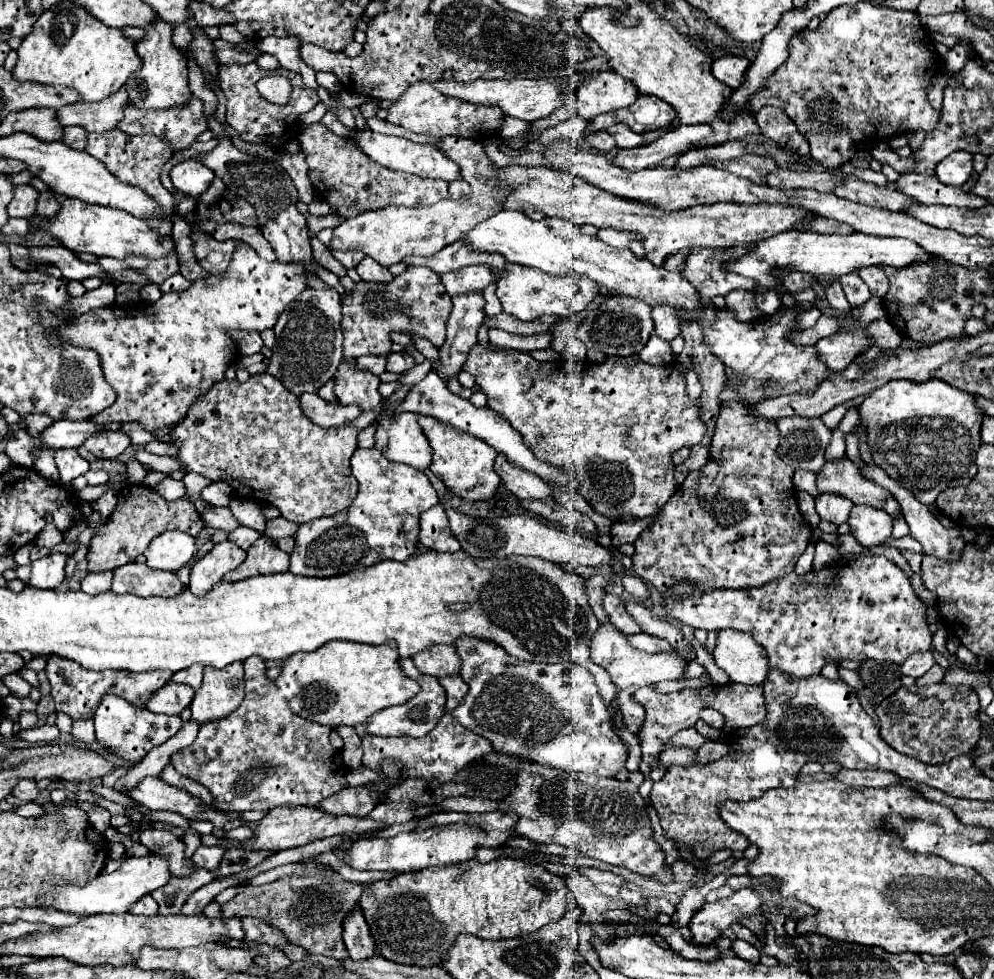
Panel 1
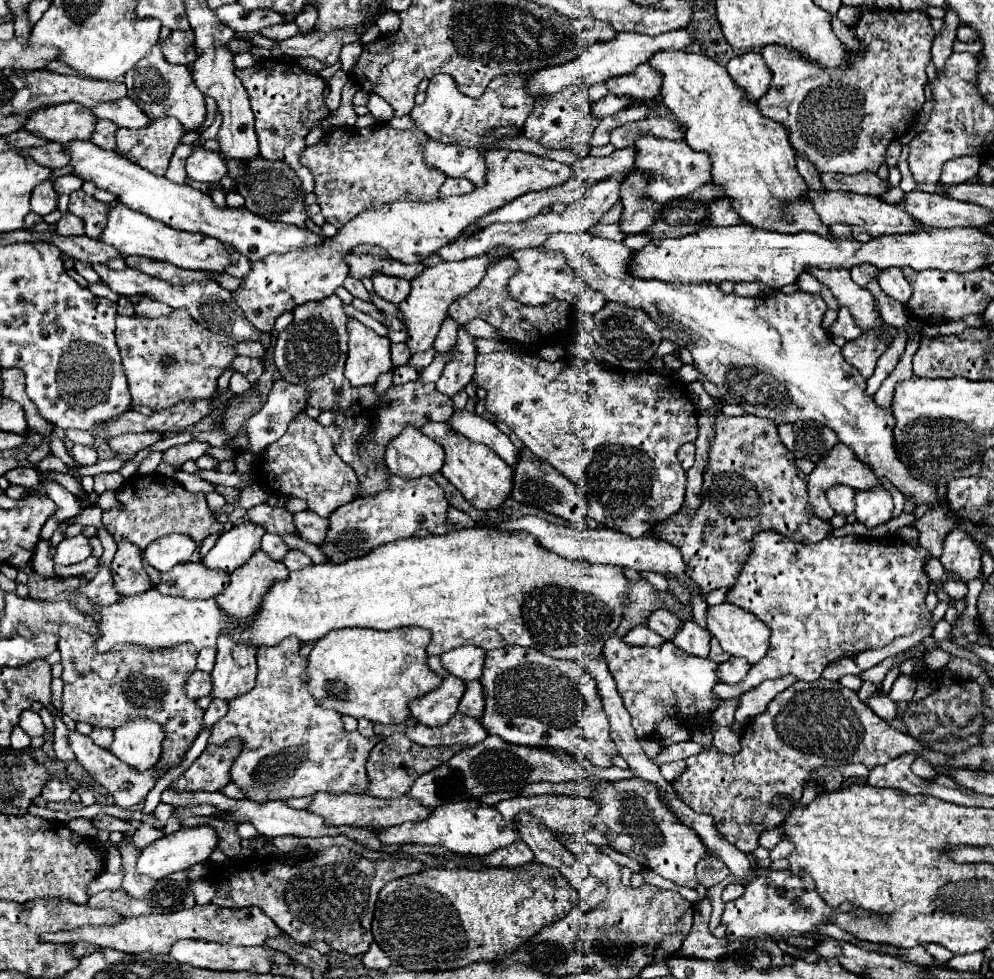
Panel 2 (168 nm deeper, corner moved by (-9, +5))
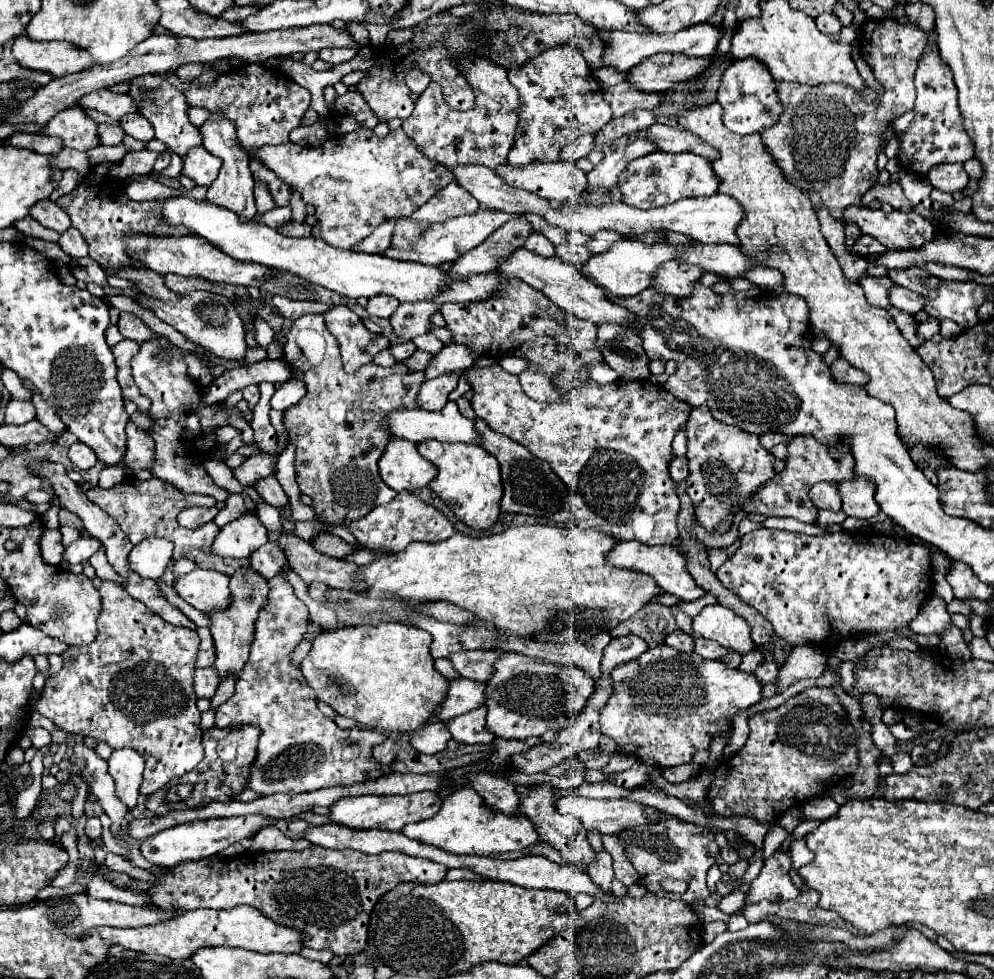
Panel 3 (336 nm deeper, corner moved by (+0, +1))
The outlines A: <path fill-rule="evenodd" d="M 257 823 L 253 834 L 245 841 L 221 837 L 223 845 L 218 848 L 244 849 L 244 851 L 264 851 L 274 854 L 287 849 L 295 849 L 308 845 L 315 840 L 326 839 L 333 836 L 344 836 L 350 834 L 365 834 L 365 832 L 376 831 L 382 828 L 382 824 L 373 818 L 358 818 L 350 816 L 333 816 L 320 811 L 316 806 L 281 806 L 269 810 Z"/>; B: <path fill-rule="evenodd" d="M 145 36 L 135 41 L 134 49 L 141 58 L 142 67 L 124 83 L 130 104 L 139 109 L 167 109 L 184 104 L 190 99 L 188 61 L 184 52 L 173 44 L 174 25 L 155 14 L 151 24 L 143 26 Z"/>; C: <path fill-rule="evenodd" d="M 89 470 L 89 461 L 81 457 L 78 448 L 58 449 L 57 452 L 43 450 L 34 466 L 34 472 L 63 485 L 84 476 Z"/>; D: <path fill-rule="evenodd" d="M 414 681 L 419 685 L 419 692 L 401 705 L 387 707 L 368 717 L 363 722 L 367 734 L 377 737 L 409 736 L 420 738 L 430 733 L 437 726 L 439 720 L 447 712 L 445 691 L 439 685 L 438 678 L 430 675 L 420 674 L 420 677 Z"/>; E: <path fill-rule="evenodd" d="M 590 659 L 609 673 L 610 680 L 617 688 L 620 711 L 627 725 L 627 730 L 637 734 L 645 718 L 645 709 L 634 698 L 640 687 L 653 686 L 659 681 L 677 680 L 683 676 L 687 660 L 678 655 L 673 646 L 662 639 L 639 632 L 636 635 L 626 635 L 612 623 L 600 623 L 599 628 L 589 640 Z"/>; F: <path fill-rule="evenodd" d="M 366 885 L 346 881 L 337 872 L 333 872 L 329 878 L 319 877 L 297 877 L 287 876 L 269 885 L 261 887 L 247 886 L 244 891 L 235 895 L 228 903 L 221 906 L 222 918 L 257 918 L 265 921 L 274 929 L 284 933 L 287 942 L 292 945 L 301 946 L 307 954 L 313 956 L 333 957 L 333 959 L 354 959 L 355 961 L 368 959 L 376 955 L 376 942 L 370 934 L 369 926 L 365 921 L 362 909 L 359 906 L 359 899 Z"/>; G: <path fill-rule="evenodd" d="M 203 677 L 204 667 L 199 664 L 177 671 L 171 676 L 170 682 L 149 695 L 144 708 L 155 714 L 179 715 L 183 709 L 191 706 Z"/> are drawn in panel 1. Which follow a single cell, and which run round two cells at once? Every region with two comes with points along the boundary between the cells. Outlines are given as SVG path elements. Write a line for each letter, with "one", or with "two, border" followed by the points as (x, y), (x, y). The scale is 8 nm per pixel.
A: one
B: one
C: two, border (54, 452), (53, 460), (57, 469), (58, 481)
D: one
E: two, border (628, 636), (627, 639), (636, 648), (646, 652), (653, 653), (672, 650)
F: two, border (358, 906), (354, 907), (341, 921), (341, 938), (349, 957)
G: two, border (169, 682), (188, 684), (195, 691)

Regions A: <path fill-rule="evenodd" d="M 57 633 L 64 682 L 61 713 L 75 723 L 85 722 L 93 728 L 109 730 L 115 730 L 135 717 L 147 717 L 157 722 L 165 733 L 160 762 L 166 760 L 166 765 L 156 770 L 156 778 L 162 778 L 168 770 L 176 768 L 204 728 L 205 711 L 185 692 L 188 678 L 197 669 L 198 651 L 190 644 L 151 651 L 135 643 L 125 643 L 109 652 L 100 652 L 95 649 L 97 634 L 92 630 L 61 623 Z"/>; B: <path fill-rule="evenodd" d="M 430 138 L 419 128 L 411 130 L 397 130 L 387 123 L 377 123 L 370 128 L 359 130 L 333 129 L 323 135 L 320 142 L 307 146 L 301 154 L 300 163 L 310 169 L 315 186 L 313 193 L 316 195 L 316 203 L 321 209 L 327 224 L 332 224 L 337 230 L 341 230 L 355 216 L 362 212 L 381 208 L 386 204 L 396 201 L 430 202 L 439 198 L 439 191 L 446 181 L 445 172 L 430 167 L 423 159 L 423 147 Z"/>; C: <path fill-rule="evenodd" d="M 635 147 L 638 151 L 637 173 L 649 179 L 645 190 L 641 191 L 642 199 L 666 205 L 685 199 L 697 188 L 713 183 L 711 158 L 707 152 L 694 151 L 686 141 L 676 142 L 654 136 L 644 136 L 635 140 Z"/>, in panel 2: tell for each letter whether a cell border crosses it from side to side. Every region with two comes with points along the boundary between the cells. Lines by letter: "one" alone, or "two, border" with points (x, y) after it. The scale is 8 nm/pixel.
A: one
B: one
C: one

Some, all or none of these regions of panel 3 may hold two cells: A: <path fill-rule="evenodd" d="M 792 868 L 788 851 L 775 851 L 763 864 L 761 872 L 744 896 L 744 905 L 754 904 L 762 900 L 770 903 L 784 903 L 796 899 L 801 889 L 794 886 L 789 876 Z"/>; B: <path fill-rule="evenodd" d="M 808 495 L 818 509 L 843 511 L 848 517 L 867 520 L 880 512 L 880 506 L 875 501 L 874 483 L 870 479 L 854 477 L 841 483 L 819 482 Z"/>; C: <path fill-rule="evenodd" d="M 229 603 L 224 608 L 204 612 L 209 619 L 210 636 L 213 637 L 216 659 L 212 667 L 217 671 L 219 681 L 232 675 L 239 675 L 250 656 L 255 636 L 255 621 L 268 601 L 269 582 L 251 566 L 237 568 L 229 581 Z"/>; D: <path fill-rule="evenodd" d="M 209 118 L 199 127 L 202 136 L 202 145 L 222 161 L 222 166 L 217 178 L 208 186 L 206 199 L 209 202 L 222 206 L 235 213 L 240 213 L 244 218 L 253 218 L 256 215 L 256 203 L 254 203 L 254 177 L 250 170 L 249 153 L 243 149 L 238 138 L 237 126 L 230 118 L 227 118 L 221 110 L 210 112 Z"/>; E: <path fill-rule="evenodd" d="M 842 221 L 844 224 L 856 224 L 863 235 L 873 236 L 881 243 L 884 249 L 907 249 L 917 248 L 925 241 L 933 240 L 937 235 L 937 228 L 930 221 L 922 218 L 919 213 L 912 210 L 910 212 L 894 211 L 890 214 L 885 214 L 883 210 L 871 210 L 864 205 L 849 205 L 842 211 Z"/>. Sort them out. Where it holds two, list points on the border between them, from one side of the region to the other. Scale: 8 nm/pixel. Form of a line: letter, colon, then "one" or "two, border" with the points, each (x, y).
A: one
B: two, border (838, 483), (838, 494), (842, 510)
C: one
D: one
E: one

